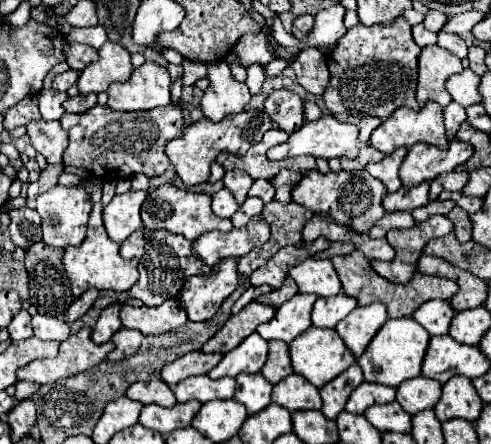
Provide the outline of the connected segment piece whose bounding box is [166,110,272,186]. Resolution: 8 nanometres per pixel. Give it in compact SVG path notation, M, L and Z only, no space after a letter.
M244 110L240 114L230 114L228 118L224 118L220 122L212 122L212 120L204 118L204 120L198 120L194 124L186 126L184 134L180 138L170 140L166 144L166 154L168 154L170 162L174 164L176 174L182 178L182 182L186 186L194 186L194 184L202 184L210 178L210 164L216 160L216 156L222 150L242 156L248 152L248 148L252 144L260 142L264 132L270 128L272 128L272 120L262 110Z

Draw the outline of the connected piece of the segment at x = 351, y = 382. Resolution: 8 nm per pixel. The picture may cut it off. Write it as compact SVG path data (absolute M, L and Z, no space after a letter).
M352 364L348 370L344 370L342 374L338 374L334 380L330 380L328 384L324 384L320 388L320 396L322 396L322 414L328 420L334 420L346 406L352 390L362 384L362 370L358 364Z

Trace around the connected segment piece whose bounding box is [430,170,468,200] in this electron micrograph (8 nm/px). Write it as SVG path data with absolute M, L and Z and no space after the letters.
M452 170L452 174L440 174L436 182L430 182L430 200L436 200L442 190L462 190L468 180L468 172Z

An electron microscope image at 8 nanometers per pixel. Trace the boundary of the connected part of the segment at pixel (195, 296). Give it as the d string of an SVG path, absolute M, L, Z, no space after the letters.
M224 258L224 262L212 266L210 274L200 274L184 282L184 288L180 292L180 304L184 306L190 320L208 320L216 314L220 304L236 290L236 286L236 260Z

